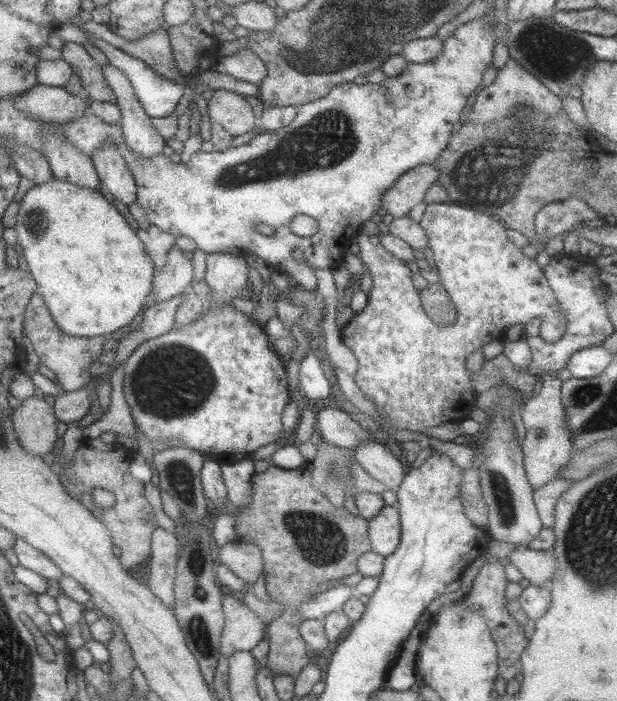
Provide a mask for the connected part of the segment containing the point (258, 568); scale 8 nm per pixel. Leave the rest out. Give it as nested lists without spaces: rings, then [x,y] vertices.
[[[237,539],[224,544],[216,551],[218,563],[224,564],[244,584],[255,583],[263,571],[263,557],[260,548],[251,542]]]

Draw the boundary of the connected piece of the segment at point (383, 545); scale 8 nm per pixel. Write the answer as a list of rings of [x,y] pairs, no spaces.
[[[396,504],[384,508],[368,520],[368,534],[371,550],[386,558],[398,548],[401,539],[401,520]]]

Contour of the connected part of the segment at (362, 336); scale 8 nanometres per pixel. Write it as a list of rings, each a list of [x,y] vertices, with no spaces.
[[[451,202],[433,203],[426,206],[420,224],[436,257],[440,282],[454,303],[456,318],[444,326],[436,324],[425,313],[419,290],[412,285],[409,263],[390,254],[381,245],[381,235],[356,231],[355,239],[360,246],[359,257],[364,261],[366,273],[372,276],[373,285],[367,294],[367,305],[352,313],[346,326],[340,331],[340,338],[358,360],[358,369],[353,374],[353,379],[360,390],[373,401],[379,416],[383,416],[381,426],[423,433],[432,426],[468,418],[471,410],[476,407],[478,394],[472,388],[471,376],[466,369],[467,359],[474,351],[483,349],[492,340],[505,341],[509,326],[525,327],[536,317],[550,320],[550,342],[558,342],[564,336],[567,318],[558,311],[559,302],[555,292],[538,263],[524,255],[521,248],[509,239],[506,226],[495,216]]]

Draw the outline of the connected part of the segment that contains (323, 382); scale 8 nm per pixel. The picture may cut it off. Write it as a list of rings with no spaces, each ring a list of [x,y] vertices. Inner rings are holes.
[[[310,352],[302,359],[299,370],[299,390],[311,401],[311,403],[320,398],[328,398],[332,395],[330,391],[330,380],[326,378],[322,370],[321,360],[316,352]]]

